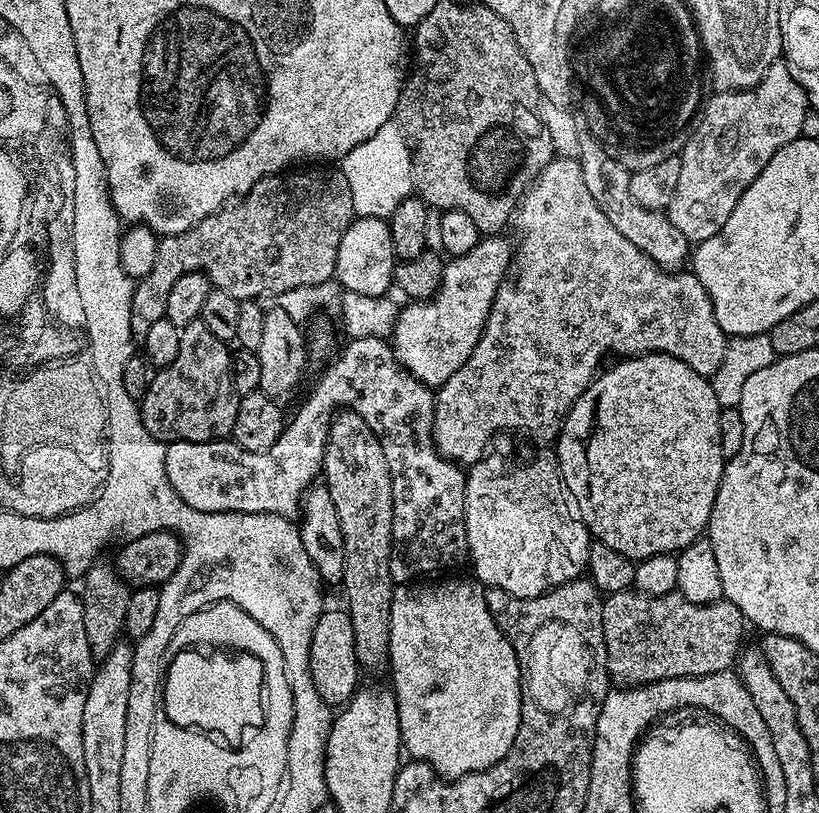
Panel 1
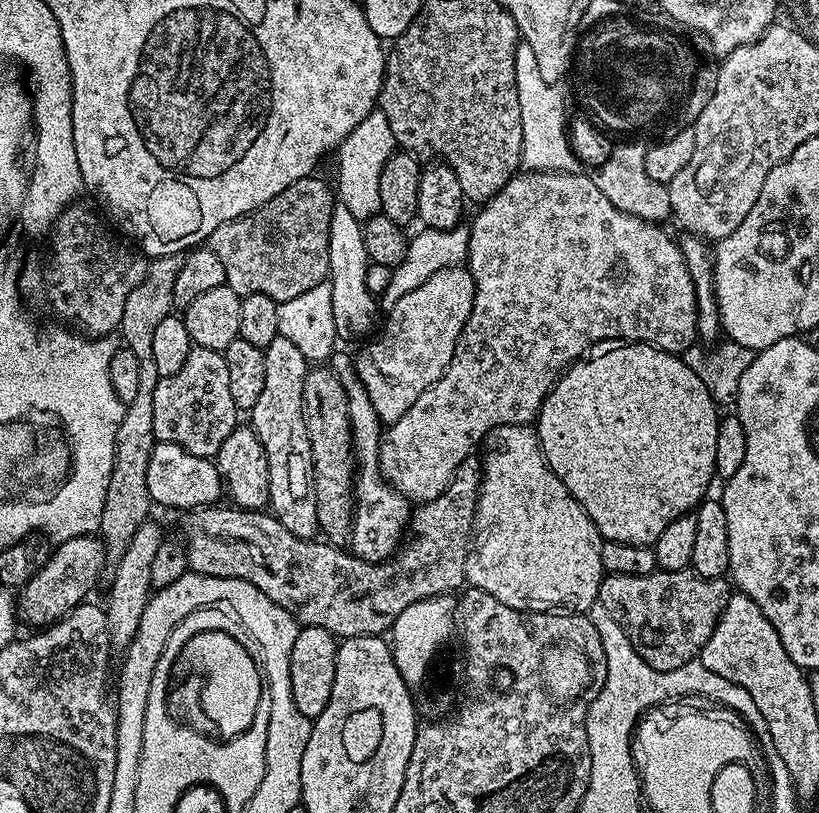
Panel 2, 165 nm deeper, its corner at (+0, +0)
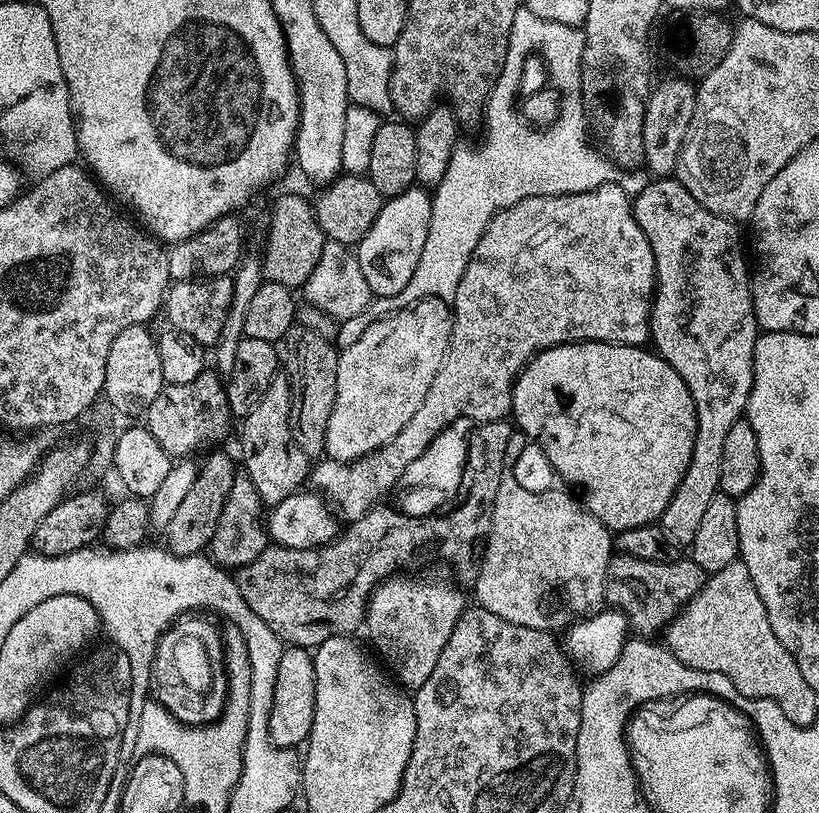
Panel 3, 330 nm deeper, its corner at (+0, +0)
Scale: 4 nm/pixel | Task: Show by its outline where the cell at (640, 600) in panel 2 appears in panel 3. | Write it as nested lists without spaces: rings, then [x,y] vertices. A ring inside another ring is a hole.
[[[613,555],[608,563],[608,573],[604,583],[605,601],[613,609],[628,617],[629,625],[636,628],[641,637],[652,638],[663,633],[672,623],[677,612],[686,607],[694,594],[702,590],[706,573],[691,558],[681,558],[670,562],[642,562],[642,558]]]

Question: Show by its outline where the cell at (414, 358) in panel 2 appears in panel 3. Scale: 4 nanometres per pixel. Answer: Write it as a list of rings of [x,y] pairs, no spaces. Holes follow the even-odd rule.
[[[426,297],[408,308],[392,312],[363,331],[362,336],[352,346],[339,349],[338,390],[334,406],[330,410],[330,422],[326,422],[324,452],[327,459],[337,462],[351,462],[376,452],[386,446],[414,418],[426,390],[434,383],[434,374],[446,358],[446,350],[452,333],[452,310],[450,304],[442,298]]]

